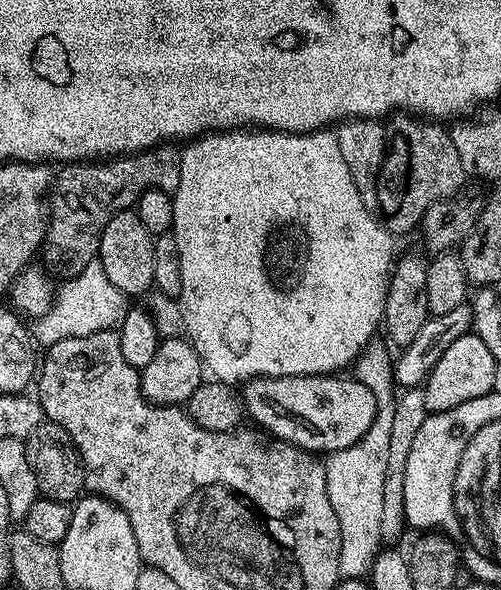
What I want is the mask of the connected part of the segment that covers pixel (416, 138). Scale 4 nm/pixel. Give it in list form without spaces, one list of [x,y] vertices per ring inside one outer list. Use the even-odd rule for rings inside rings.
[[[402,116],[398,122],[398,130],[402,133],[402,138],[406,141],[406,146],[410,149],[410,179],[406,182],[406,191],[402,194],[402,199],[398,202],[398,207],[394,210],[394,215],[390,219],[385,219],[384,225],[391,234],[401,236],[409,230],[419,229],[424,212],[432,208],[445,198],[453,198],[463,193],[462,185],[468,182],[468,175],[464,164],[460,164],[460,156],[456,153],[456,144],[452,144],[452,136],[445,125],[434,120],[423,120],[418,116]]]

